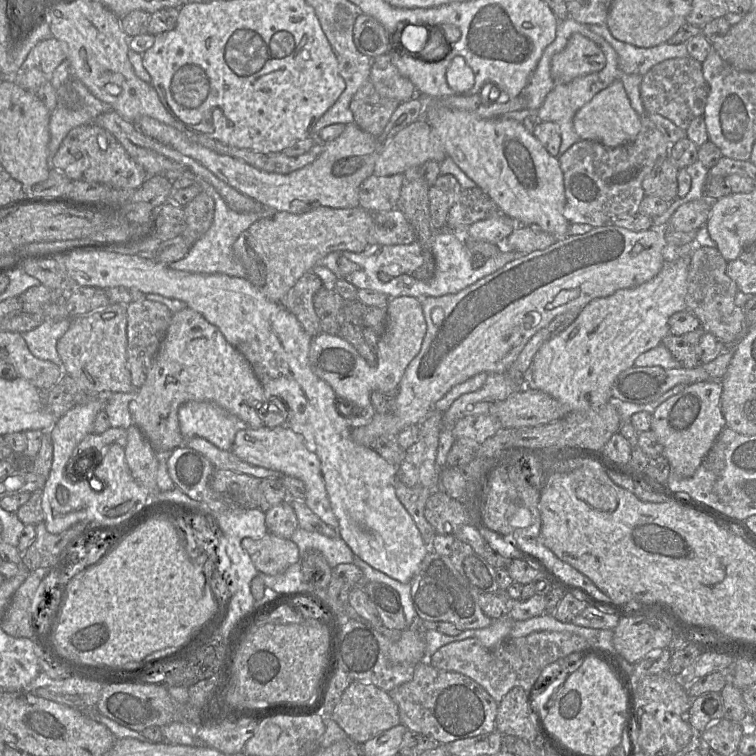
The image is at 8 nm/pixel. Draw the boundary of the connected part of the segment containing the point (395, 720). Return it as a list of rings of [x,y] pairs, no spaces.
[[[352,681],[352,683],[343,692],[340,701],[335,706],[332,713],[326,717],[331,717],[356,744],[363,744],[383,731],[400,724],[400,715],[397,704],[391,698],[389,693],[378,688],[372,683],[359,681]]]

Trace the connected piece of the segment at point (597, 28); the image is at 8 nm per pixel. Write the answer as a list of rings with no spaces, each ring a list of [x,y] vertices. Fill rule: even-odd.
[[[606,24],[588,25],[589,29],[603,37],[616,51],[620,69],[626,74],[644,76],[653,66],[672,58],[689,57],[687,43],[662,43],[654,47],[637,47],[616,39]]]

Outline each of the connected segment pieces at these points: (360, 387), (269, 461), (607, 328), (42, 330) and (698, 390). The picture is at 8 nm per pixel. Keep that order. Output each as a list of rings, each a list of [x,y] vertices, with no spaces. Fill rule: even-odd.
[[[400,296],[389,298],[387,304],[387,325],[384,334],[378,340],[377,362],[375,365],[368,364],[358,351],[339,335],[320,333],[313,337],[309,350],[310,366],[313,372],[334,390],[337,411],[346,420],[351,429],[371,423],[375,415],[375,409],[370,400],[372,392],[385,393],[398,389],[406,368],[421,349],[426,331],[427,324],[421,301],[412,296]]]
[[[288,427],[247,428],[238,431],[231,451],[240,459],[259,467],[272,469],[302,480],[306,488],[306,505],[323,522],[334,529],[339,529],[338,519],[331,507],[321,472],[321,464],[316,453],[309,450],[302,435]]]
[[[689,257],[665,261],[660,272],[648,282],[588,303],[567,328],[542,344],[528,370],[526,387],[550,395],[568,407],[569,412],[587,411],[609,402],[617,376],[634,366],[639,355],[661,344],[669,334],[669,318],[686,310],[689,264]]]
[[[71,319],[44,320],[38,327],[20,334],[36,358],[62,367],[56,344],[68,330],[70,324]]]
[[[718,380],[696,382],[665,400],[652,414],[651,430],[663,446],[662,455],[678,476],[691,477],[719,434],[726,428],[726,421],[721,411],[722,391],[722,384]]]

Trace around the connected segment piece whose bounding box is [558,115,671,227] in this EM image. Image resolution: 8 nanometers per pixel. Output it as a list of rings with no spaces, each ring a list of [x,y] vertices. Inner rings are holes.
[[[647,115],[641,116],[637,137],[626,144],[608,147],[597,141],[580,139],[558,157],[566,198],[564,217],[569,223],[599,227],[634,215],[645,196],[643,179],[656,164],[669,157],[670,147],[671,144]]]

